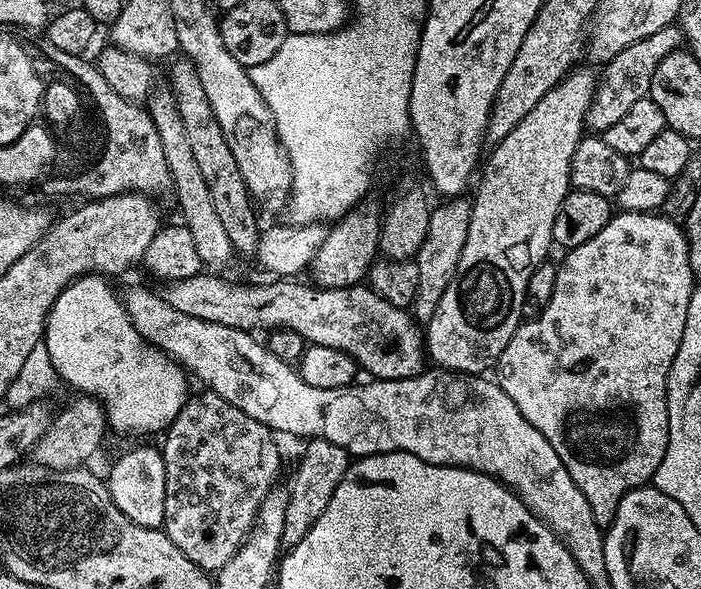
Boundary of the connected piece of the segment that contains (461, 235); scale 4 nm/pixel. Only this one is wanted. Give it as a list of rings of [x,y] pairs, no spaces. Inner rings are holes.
[[[450,198],[440,203],[444,204],[432,208],[426,239],[422,241],[422,246],[414,258],[418,266],[418,290],[414,316],[420,322],[427,322],[432,317],[442,294],[446,294],[458,270],[458,258],[462,258],[462,246],[466,246],[466,230],[470,230],[472,221],[472,205],[467,199]]]

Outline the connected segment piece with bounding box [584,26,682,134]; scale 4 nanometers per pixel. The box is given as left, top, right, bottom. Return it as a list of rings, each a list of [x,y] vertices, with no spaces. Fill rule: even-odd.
[[[669,26],[626,46],[615,58],[603,65],[604,73],[599,73],[596,81],[596,93],[586,110],[585,129],[592,134],[602,134],[621,120],[634,106],[634,102],[645,99],[650,90],[650,78],[654,78],[654,70],[658,70],[658,62],[666,58],[666,54],[677,51],[682,44],[682,33],[679,27]]]

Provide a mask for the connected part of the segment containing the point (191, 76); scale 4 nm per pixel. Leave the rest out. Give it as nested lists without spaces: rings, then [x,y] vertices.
[[[180,58],[172,68],[170,91],[176,99],[178,114],[182,114],[182,126],[186,126],[190,151],[198,161],[206,187],[210,189],[214,201],[214,214],[218,214],[219,220],[223,223],[233,249],[239,255],[241,252],[242,255],[251,257],[260,241],[262,224],[256,221],[257,209],[254,207],[253,198],[248,193],[248,187],[242,178],[242,170],[238,170],[238,162],[234,162],[234,154],[230,146],[226,146],[226,138],[222,138],[222,126],[218,126],[218,118],[214,118],[214,110],[210,110],[206,90],[202,90],[202,82],[198,79],[198,70],[186,58]]]

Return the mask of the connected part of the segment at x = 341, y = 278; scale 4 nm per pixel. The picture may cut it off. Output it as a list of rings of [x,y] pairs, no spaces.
[[[357,206],[341,216],[324,234],[322,246],[316,251],[310,265],[310,273],[321,288],[348,288],[359,284],[369,275],[380,250],[381,209]]]

